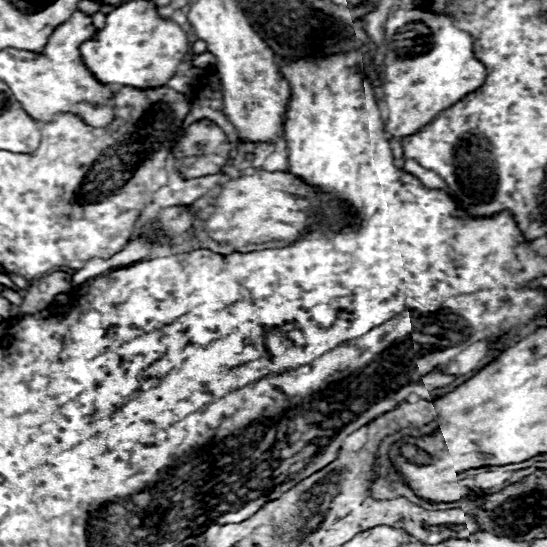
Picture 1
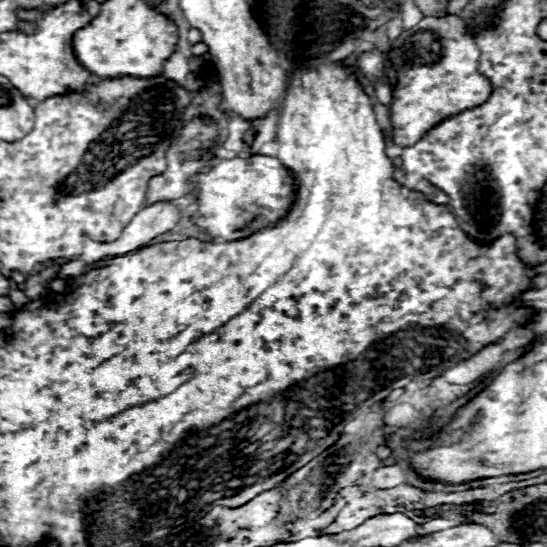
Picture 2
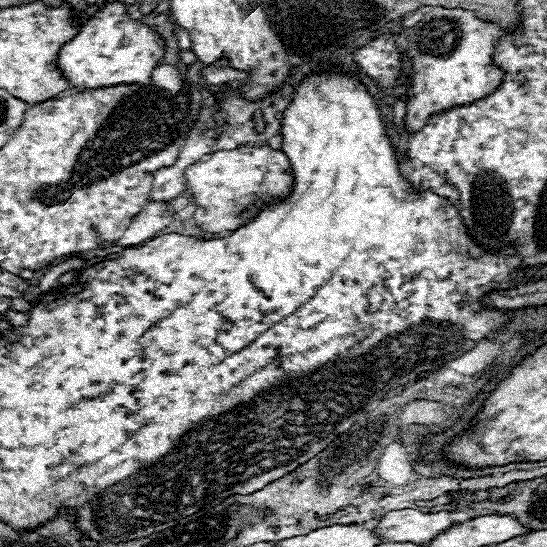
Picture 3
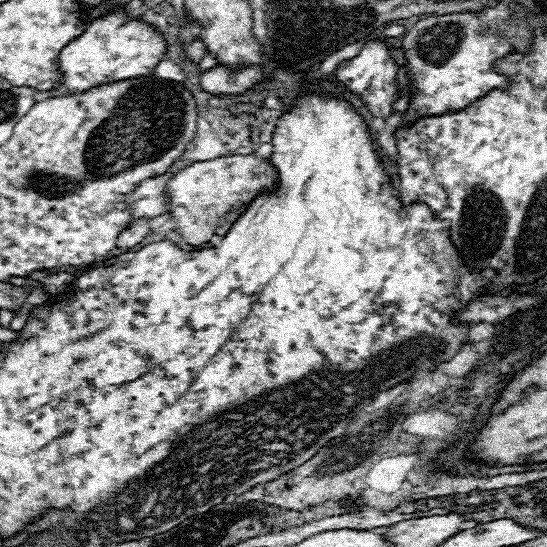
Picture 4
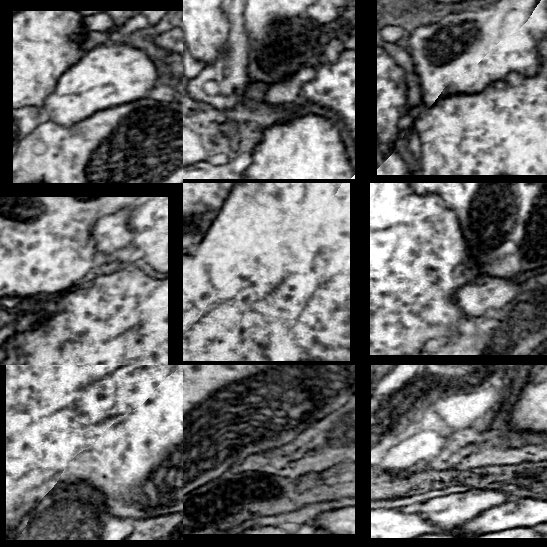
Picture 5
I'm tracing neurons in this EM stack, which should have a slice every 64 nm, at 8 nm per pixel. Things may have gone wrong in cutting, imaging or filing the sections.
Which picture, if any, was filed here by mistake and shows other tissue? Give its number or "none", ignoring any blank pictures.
none

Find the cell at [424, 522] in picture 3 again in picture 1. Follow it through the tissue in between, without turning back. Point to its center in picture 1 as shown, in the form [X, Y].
[379, 544]

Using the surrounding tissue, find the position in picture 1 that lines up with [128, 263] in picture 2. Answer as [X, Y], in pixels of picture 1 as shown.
[132, 276]

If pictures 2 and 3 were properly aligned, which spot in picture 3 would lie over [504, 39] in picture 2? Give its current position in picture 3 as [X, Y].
[513, 31]

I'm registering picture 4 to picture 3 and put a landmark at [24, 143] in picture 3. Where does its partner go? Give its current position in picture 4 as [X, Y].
[33, 135]

